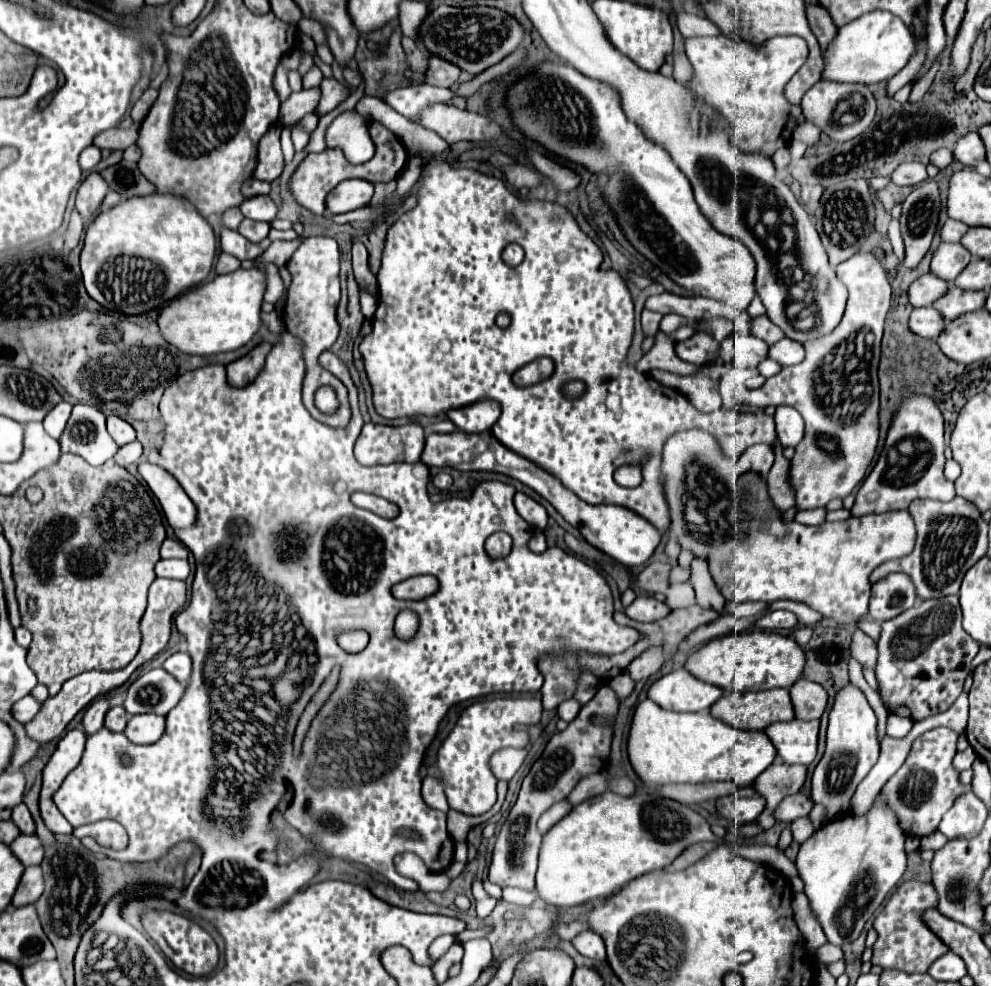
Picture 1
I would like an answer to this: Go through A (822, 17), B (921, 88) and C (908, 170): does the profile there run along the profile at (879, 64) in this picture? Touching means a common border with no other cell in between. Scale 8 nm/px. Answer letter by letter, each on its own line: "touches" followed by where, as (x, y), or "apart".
A: touches (831, 40)
B: apart
C: apart

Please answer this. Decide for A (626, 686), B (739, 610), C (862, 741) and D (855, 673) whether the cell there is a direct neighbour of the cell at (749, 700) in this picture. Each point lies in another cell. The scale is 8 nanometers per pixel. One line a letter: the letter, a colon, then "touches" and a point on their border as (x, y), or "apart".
A: apart
B: apart
C: apart
D: apart

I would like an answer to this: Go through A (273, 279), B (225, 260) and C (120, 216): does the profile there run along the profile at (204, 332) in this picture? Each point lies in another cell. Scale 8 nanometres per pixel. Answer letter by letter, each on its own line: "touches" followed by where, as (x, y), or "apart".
A: touches (265, 283)
B: touches (228, 272)
C: touches (183, 292)

